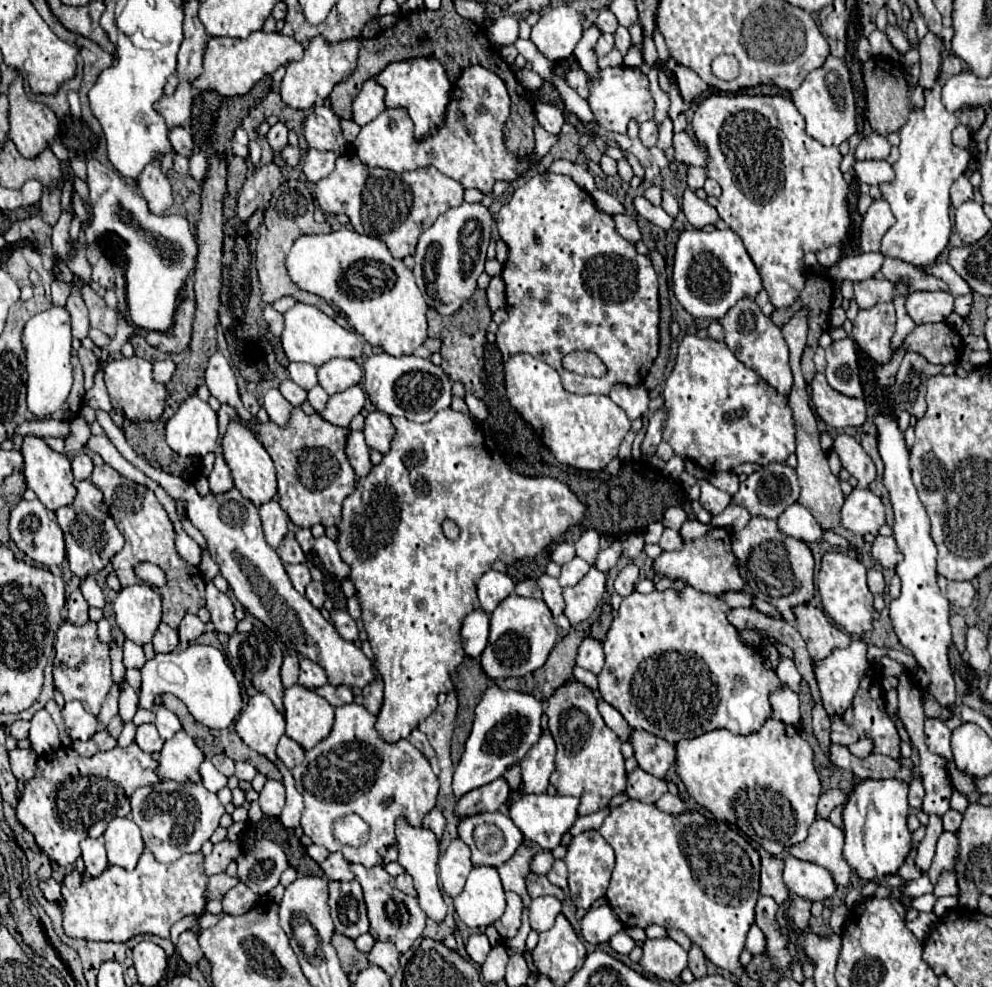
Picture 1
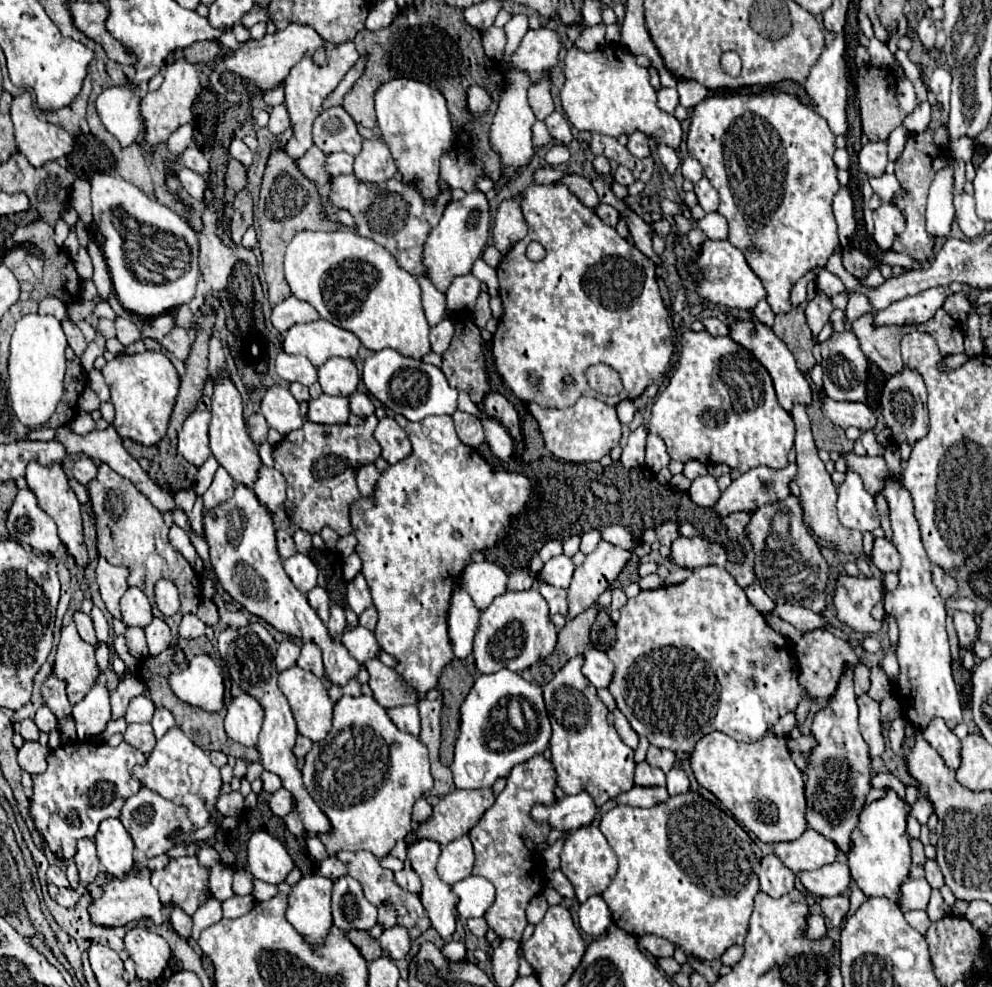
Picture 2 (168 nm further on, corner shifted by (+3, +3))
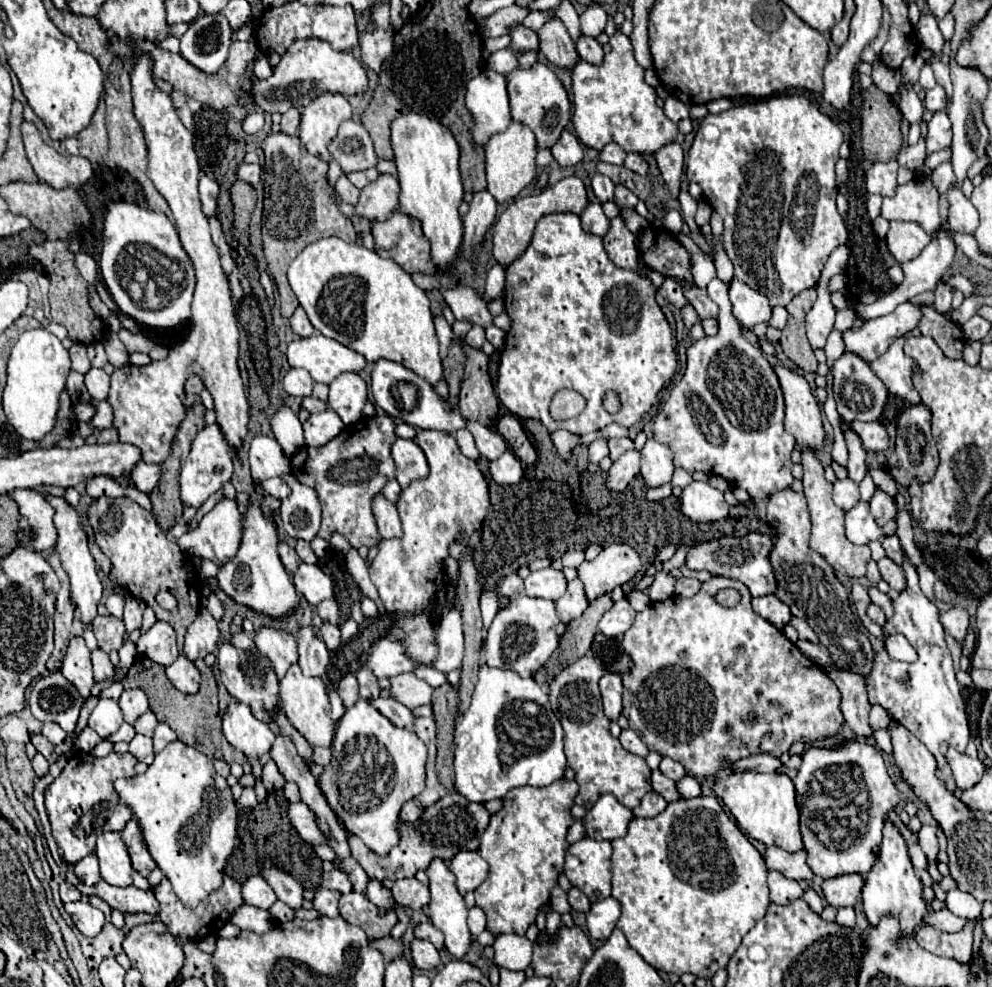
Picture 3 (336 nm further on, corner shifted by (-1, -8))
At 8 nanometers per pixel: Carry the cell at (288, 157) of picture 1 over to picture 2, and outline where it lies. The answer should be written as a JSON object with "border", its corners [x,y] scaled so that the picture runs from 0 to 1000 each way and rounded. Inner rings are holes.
{"border":[[[350,42],[350,44],[344,44],[342,48],[330,50],[330,66],[328,68],[322,68],[311,58],[305,58],[293,70],[291,78],[287,80],[287,106],[293,117],[293,127],[295,127],[295,139],[289,143],[289,155],[295,161],[305,159],[305,155],[316,147],[314,127],[316,127],[318,119],[322,119],[322,114],[326,112],[326,102],[332,98],[332,94],[336,94],[336,90],[342,86],[346,76],[358,66],[360,60],[362,60],[362,54],[360,54],[358,46],[354,42]]]}

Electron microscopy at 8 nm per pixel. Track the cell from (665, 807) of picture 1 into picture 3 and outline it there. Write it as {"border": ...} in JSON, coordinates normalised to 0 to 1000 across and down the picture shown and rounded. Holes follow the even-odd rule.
{"border":[[[652,802],[646,811],[646,815],[638,821],[638,825],[644,829],[658,829],[658,827],[666,825],[670,821],[670,817],[672,817],[672,813],[668,806],[664,806],[662,802]]]}

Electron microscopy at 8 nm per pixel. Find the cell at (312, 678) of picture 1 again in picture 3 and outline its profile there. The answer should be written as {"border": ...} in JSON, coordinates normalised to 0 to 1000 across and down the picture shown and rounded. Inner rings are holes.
{"border":[[[303,636],[299,642],[301,675],[307,685],[326,685],[332,673],[332,659],[316,636]]]}

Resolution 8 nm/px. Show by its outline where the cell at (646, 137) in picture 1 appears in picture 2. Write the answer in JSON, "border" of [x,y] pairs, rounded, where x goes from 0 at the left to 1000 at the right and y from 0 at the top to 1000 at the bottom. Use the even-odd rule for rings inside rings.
{"border":[[[642,133],[642,135],[638,135],[638,137],[634,139],[632,151],[634,151],[634,155],[636,155],[638,159],[648,161],[648,159],[654,157],[654,141],[652,141],[648,135]]]}

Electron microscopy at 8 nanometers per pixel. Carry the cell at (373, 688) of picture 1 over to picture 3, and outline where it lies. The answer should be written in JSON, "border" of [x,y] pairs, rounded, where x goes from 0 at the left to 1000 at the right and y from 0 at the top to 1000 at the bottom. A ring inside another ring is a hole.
{"border":[[[400,683],[392,691],[394,691],[394,697],[392,697],[394,707],[410,715],[412,719],[434,713],[436,697],[430,691],[422,689],[418,683]]]}

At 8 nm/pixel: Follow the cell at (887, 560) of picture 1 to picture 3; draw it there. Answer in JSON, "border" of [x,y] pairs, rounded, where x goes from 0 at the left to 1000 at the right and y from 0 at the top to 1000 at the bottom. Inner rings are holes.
{"border":[[[888,565],[886,569],[886,580],[890,584],[890,588],[904,600],[908,600],[912,596],[912,584],[910,584],[910,575],[906,571],[902,571],[898,565]]]}

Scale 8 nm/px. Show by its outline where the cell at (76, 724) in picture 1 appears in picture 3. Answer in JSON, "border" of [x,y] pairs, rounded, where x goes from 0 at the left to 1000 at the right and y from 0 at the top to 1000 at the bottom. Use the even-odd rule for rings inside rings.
{"border":[[[102,707],[98,711],[98,715],[94,717],[92,725],[90,725],[90,736],[102,746],[102,748],[110,748],[112,744],[116,744],[120,740],[120,736],[124,734],[124,723],[122,717],[116,709],[112,707]]]}

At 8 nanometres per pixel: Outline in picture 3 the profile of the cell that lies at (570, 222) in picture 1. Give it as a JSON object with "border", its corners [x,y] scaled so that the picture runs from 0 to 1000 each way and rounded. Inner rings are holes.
{"border":[[[576,215],[547,219],[541,225],[535,247],[527,259],[511,270],[509,280],[507,306],[515,322],[515,334],[509,340],[509,353],[505,359],[501,401],[513,417],[523,424],[541,424],[553,434],[553,438],[570,434],[580,440],[594,440],[618,428],[634,434],[656,415],[664,405],[668,391],[680,381],[682,359],[676,330],[660,304],[662,292],[652,280],[620,270],[614,263],[608,241],[590,235],[586,221]],[[566,393],[576,393],[590,401],[592,411],[584,421],[559,426],[553,419],[553,407]],[[610,395],[620,395],[626,401],[626,415],[622,419],[614,419],[608,413],[606,403]]]}

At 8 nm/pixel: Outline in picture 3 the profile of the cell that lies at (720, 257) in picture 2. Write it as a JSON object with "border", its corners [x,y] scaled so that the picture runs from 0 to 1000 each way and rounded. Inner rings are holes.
{"border":[[[739,282],[735,288],[735,304],[739,308],[739,320],[751,332],[759,332],[765,326],[777,322],[777,310],[771,298],[761,296],[751,286]]]}

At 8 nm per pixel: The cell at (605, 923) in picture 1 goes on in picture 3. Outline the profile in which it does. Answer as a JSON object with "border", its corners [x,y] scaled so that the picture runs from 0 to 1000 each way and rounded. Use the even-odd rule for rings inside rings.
{"border":[[[610,910],[600,914],[592,926],[592,940],[600,952],[612,952],[624,932],[624,914],[620,910]]]}

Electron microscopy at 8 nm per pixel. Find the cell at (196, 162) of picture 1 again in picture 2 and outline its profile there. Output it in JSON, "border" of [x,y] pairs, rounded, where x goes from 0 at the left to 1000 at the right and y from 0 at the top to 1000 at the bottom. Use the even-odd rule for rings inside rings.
{"border":[[[213,208],[207,210],[207,216],[205,216],[205,234],[201,236],[201,250],[203,250],[203,256],[201,256],[201,264],[203,264],[203,281],[201,281],[201,287],[199,287],[199,297],[197,297],[197,303],[191,307],[191,311],[195,313],[195,317],[201,315],[201,309],[205,307],[205,301],[207,299],[223,299],[229,291],[229,283],[233,279],[233,273],[237,268],[237,264],[247,264],[252,268],[254,274],[259,274],[261,271],[259,261],[254,253],[247,252],[244,248],[225,248],[225,244],[217,238],[217,222],[219,222],[219,216]]]}

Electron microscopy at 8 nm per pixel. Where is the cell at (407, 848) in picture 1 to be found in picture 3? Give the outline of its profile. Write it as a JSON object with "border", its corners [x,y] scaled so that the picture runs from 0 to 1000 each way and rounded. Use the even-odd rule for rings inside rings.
{"border":[[[436,869],[432,879],[428,881],[432,888],[432,902],[434,902],[434,914],[432,914],[432,932],[439,940],[443,940],[449,946],[449,960],[459,969],[467,971],[469,965],[475,958],[475,946],[471,940],[471,918],[467,914],[467,908],[459,900],[459,888],[455,888],[451,875],[445,869]]]}

